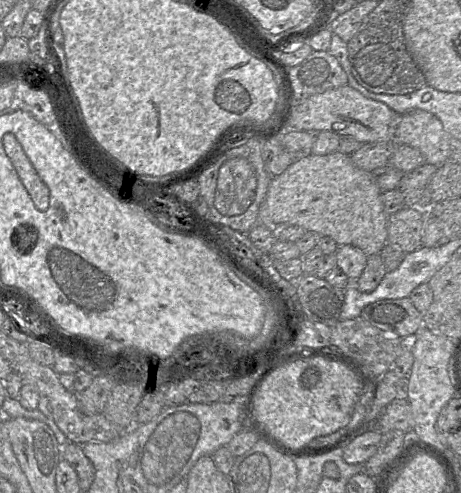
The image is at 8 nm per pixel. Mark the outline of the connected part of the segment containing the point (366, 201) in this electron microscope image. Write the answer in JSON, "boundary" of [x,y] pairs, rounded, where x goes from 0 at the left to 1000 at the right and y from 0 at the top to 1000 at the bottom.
{"boundary":[[[735,306],[707,312],[707,314],[683,314],[672,312],[666,318],[642,325],[633,331],[612,353],[599,359],[590,359],[586,369],[577,400],[570,412],[564,418],[560,434],[560,452],[590,471],[603,471],[610,462],[620,458],[651,458],[664,465],[666,469],[679,469],[690,473],[696,479],[714,479],[720,483],[733,499],[740,497],[761,497],[783,505],[792,517],[800,519],[807,515],[822,515],[829,503],[842,493],[842,440],[833,414],[829,410],[829,385],[822,381],[807,349],[792,347],[777,341],[761,325],[759,314],[751,314]]]}

